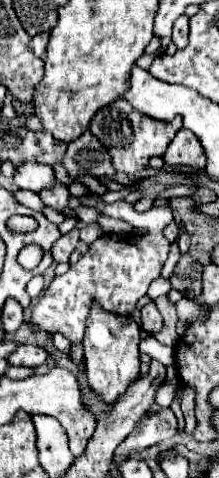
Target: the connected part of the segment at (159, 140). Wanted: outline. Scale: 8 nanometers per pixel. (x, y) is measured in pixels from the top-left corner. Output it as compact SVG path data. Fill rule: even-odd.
M124 98L98 110L98 114L94 114L88 126L88 130L102 142L102 146L106 146L116 172L124 174L136 174L148 166L148 160L152 156L162 156L180 128L182 128L182 118L174 118L172 122L160 122L142 116Z

